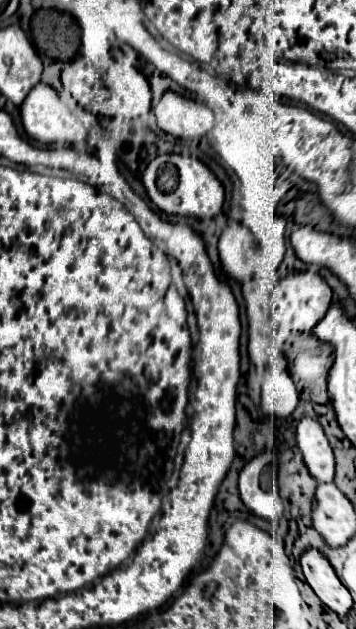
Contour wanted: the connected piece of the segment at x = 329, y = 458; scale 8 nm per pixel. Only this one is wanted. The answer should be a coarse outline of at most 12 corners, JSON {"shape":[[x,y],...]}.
{"shape":[[300,420],[296,444],[318,484],[334,480],[334,454],[322,426]]}

